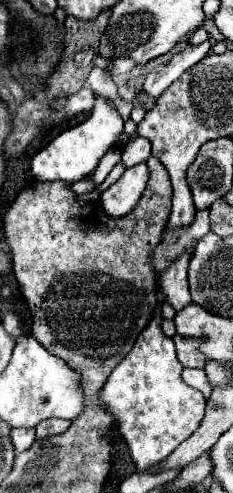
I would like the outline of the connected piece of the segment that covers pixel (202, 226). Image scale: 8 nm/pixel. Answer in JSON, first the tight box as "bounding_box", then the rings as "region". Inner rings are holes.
{"bounding_box":[153,210,209,272],"region":[[[199,210],[195,216],[195,222],[187,228],[177,228],[177,230],[165,230],[161,244],[155,248],[153,252],[153,266],[157,272],[161,272],[161,268],[167,268],[167,260],[171,260],[171,256],[179,256],[179,252],[183,252],[185,248],[195,246],[209,230],[209,210]]]}

